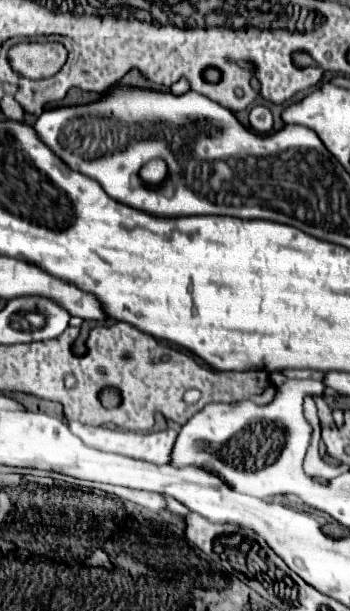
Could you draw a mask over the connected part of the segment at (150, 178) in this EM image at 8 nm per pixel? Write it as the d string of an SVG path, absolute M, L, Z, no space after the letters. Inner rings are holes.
M154 160L154 162L148 162L142 170L140 170L140 176L146 184L160 184L162 178L166 178L166 164L162 160Z

